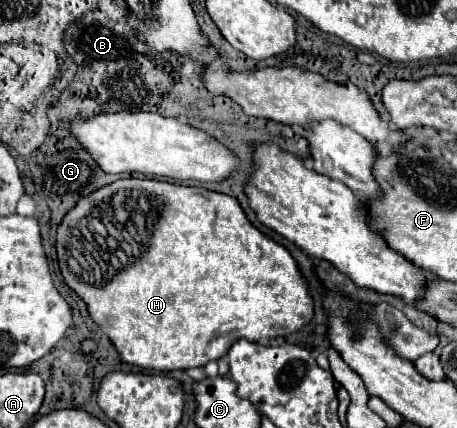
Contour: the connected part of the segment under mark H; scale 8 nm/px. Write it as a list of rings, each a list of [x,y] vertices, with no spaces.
[[[121,179],[111,185],[105,185],[93,191],[89,197],[83,197],[63,217],[57,229],[57,259],[59,259],[61,273],[65,277],[65,283],[77,295],[83,297],[83,301],[89,307],[89,315],[99,323],[103,333],[111,337],[121,359],[149,371],[175,371],[175,369],[203,367],[209,361],[217,361],[225,357],[237,339],[245,337],[255,343],[269,343],[271,339],[297,333],[313,319],[313,297],[309,293],[309,281],[301,273],[291,253],[283,245],[275,243],[271,237],[261,233],[247,219],[243,207],[239,205],[235,197],[201,189],[201,187],[185,187],[185,185],[175,185],[167,181],[155,181],[155,179]]]

